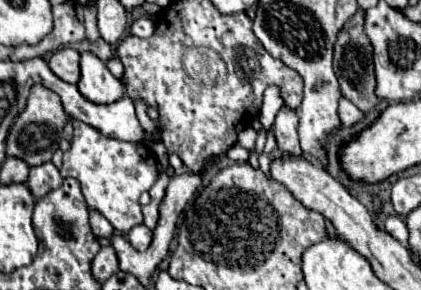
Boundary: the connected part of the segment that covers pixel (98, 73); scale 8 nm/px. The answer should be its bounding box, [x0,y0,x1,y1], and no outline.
[77,54,125,104]

